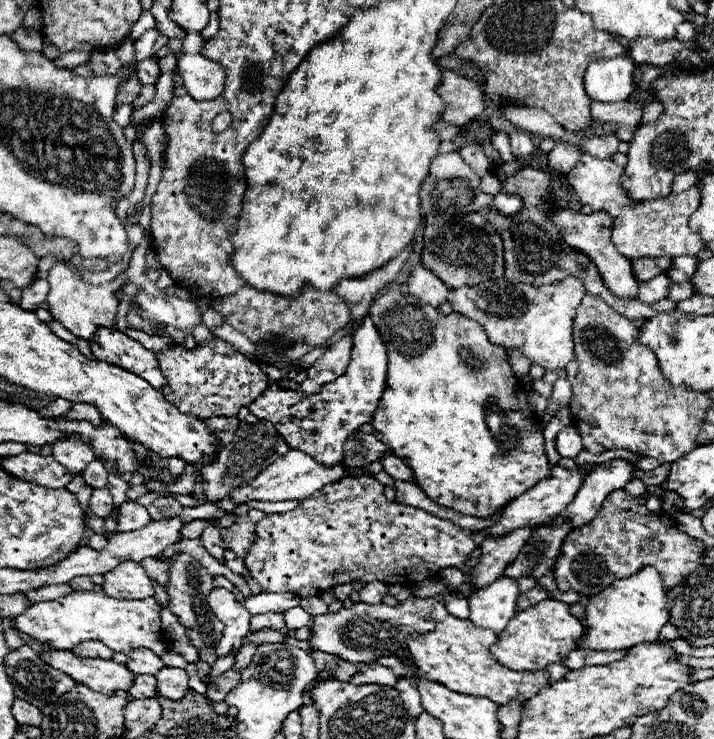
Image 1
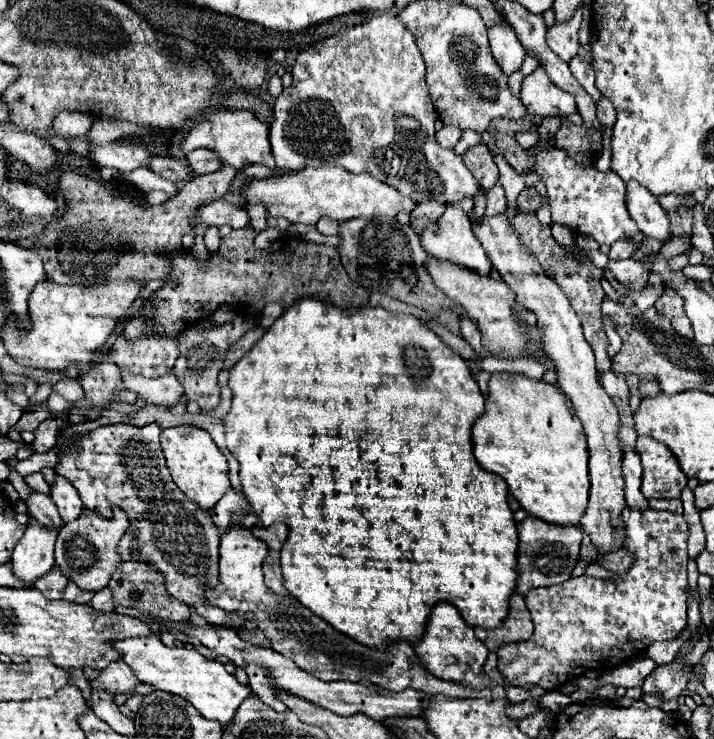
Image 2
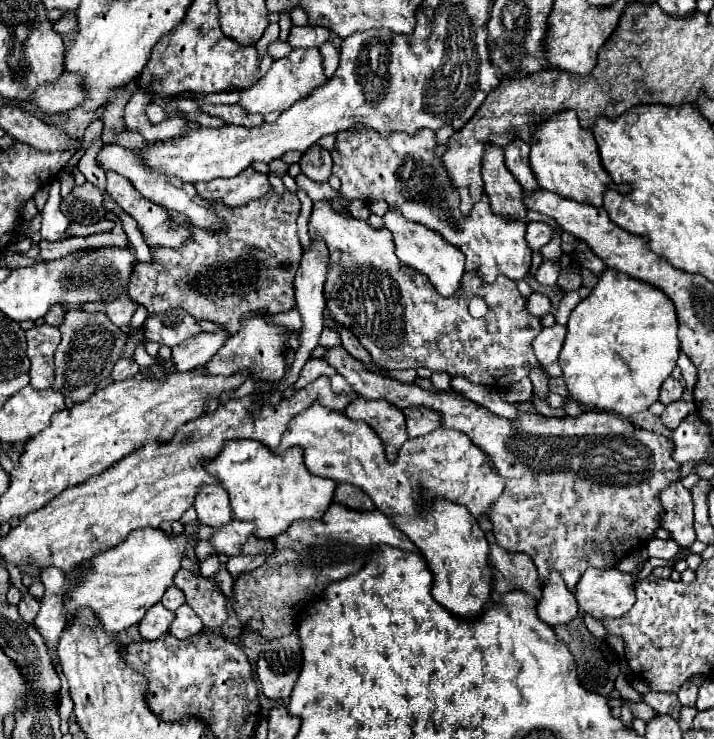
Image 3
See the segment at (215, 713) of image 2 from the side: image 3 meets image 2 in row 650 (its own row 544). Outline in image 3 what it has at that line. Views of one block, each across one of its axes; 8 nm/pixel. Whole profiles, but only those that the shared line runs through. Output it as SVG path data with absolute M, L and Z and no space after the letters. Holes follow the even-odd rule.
M144 528L130 532L130 536L104 552L90 558L90 570L84 578L68 592L66 598L66 618L74 620L78 608L92 608L98 620L104 624L106 632L122 632L138 624L150 606L160 602L166 588L174 584L174 576L180 570L182 558L190 548L200 542L198 534L166 534L162 528Z

